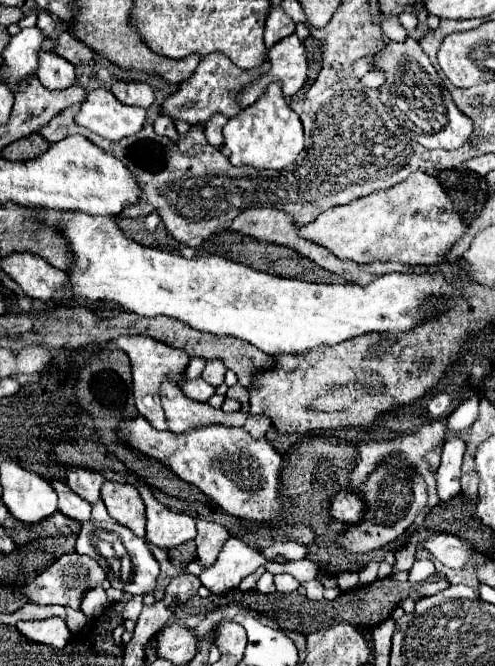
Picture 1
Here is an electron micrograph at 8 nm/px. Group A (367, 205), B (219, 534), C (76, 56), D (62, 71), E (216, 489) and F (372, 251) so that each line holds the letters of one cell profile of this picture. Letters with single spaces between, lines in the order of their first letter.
A F
B
C
D
E

